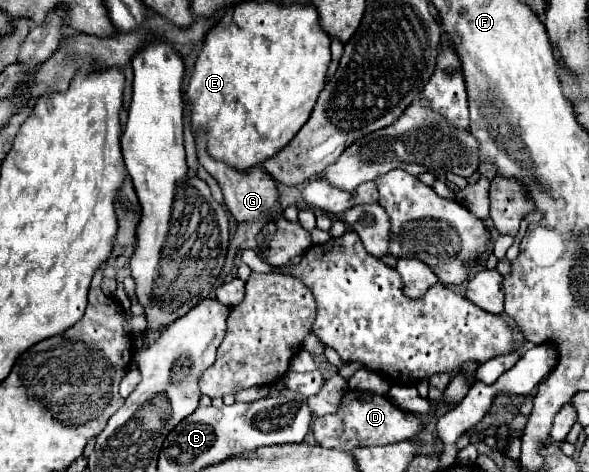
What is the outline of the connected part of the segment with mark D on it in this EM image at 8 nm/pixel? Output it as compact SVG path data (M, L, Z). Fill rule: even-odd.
M347 390L335 414L317 417L313 422L313 434L317 443L324 448L337 448L337 450L355 450L363 446L381 446L381 444L411 440L421 432L421 428L423 426L413 412L397 408L387 396L367 394L359 390Z

